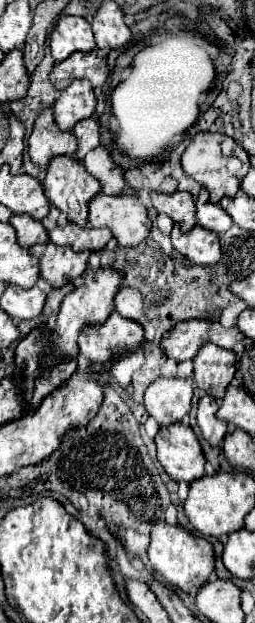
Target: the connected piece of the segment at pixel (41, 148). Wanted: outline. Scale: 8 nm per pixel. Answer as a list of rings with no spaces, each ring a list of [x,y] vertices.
[[[45,109],[37,115],[33,133],[29,137],[29,155],[35,165],[41,169],[47,167],[47,163],[57,155],[71,157],[77,151],[77,139],[71,131],[57,129],[57,123],[53,121],[53,111]]]

